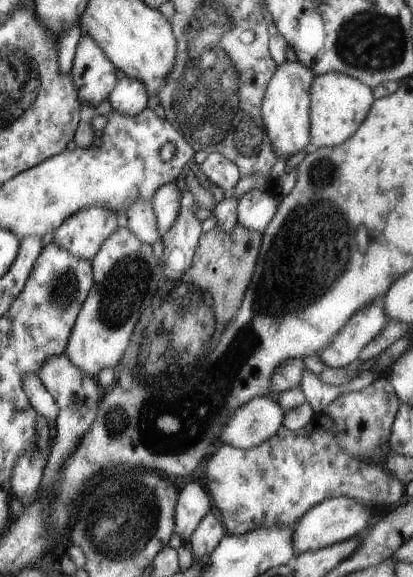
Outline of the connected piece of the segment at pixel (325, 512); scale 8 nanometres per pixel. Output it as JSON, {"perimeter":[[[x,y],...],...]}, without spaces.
{"perimeter":[[[331,497],[322,501],[314,508],[311,508],[306,515],[300,517],[296,523],[295,556],[304,551],[316,551],[323,547],[347,540],[354,535],[360,536],[362,529],[366,530],[366,525],[372,517],[370,507],[364,502],[349,497]]]}

